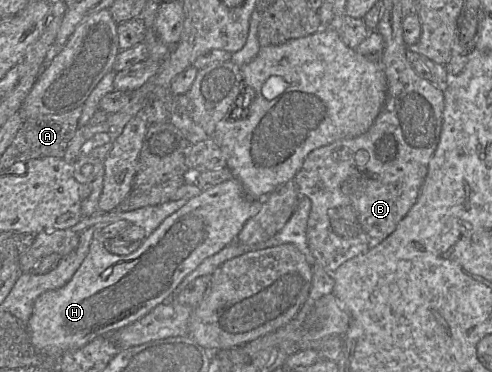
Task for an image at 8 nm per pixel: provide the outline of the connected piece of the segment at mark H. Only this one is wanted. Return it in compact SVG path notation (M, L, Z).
M236 178L203 189L150 232L141 246L129 255L110 252L105 246L106 239L101 234L102 226L96 228L90 250L70 281L59 289L44 292L35 300L32 314L26 323L31 344L41 352L62 353L84 347L97 337L111 335L138 321L166 302L183 279L205 259L236 241L245 223L262 208L263 200L250 198Z

